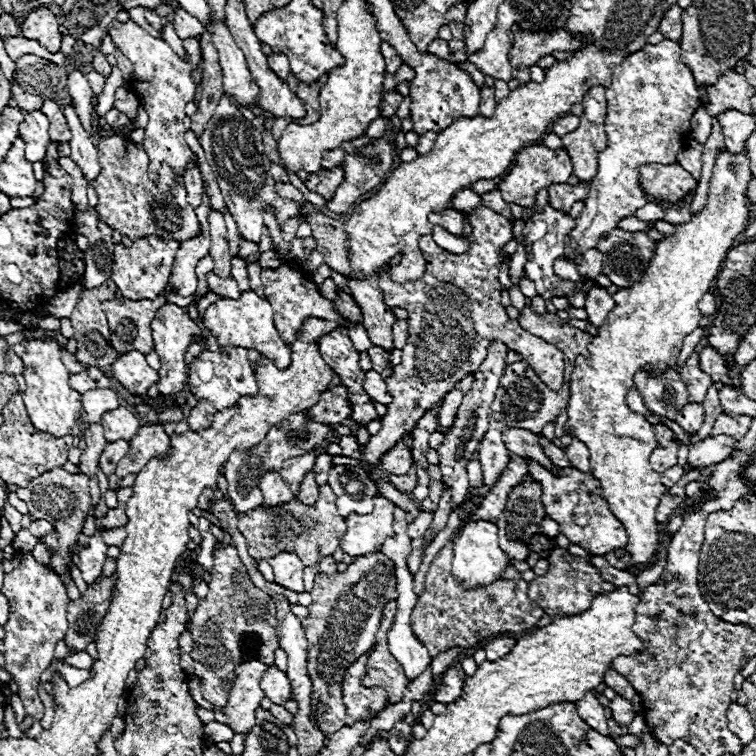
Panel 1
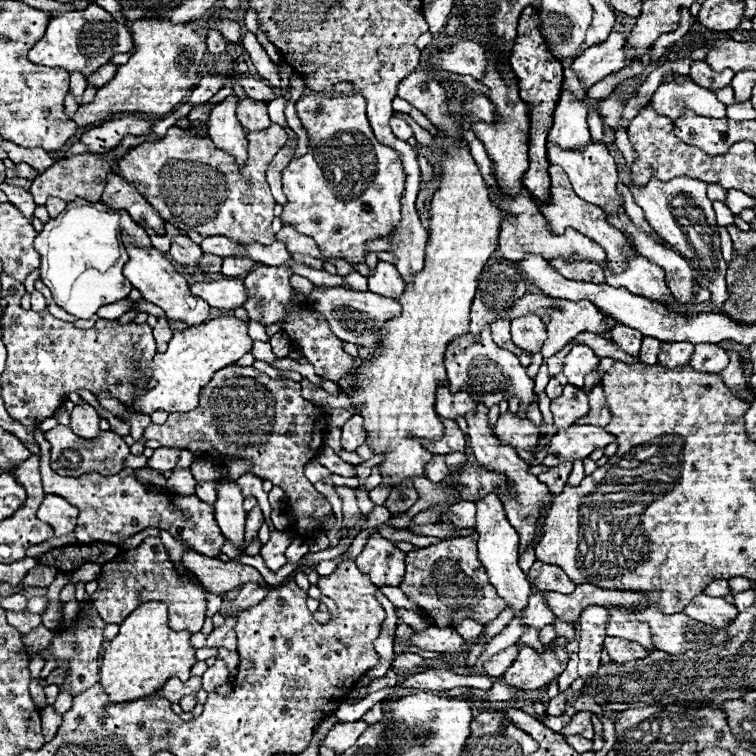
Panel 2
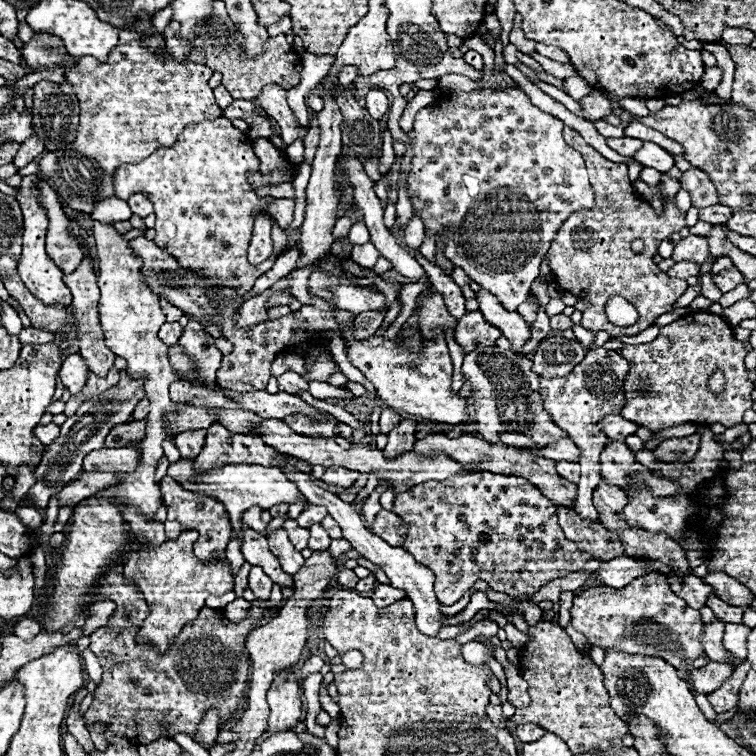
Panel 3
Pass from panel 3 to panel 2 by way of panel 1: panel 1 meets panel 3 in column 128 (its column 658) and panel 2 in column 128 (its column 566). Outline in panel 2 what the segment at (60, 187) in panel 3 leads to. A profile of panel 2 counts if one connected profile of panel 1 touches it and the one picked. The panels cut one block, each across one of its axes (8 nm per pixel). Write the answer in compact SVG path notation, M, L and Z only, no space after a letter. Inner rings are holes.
M130 246L128 256L130 256L130 260L124 266L124 276L130 280L130 284L136 290L140 290L144 300L160 306L166 312L168 320L178 320L178 322L184 322L188 326L200 326L202 322L206 322L210 306L202 298L190 294L186 280L182 278L182 274L176 272L174 264L170 264L170 260L166 258L164 252L160 252L156 248L142 250L142 248Z

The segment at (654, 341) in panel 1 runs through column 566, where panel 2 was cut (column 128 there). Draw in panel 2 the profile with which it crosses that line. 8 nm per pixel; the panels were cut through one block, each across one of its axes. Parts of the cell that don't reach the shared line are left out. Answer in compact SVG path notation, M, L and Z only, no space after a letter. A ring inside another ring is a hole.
M220 316L188 330L174 330L168 350L162 354L156 352L152 362L148 364L148 374L152 380L156 380L156 384L144 390L144 394L134 394L134 402L128 406L128 410L140 414L152 414L156 410L194 410L194 406L198 406L198 390L202 390L202 386L206 386L206 382L210 382L210 378L218 370L234 364L250 350L252 338L248 336L248 326L246 322L240 322L236 316Z

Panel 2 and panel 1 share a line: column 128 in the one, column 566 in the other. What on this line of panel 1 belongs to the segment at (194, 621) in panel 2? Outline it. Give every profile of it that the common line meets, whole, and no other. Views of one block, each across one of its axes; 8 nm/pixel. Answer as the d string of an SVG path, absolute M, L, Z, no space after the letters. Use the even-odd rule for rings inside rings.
M554 548L546 560L548 560L548 572L544 576L536 576L528 584L528 598L532 598L548 616L580 614L590 606L590 602L596 594L610 594L610 590L612 590L612 586L608 582L604 582L604 588L600 586L602 578L598 576L596 568L588 560L574 556L564 548Z

